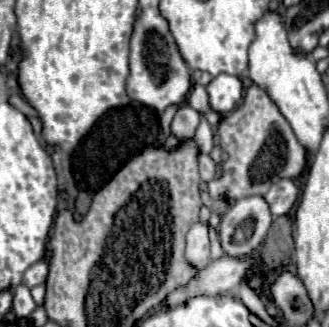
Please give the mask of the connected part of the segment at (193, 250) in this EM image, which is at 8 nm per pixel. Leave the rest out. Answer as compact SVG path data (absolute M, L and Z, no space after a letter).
M195 222L195 224L189 228L185 258L187 258L187 262L189 262L193 268L197 268L197 270L203 270L203 268L211 262L211 258L209 258L209 234L207 234L207 224Z

